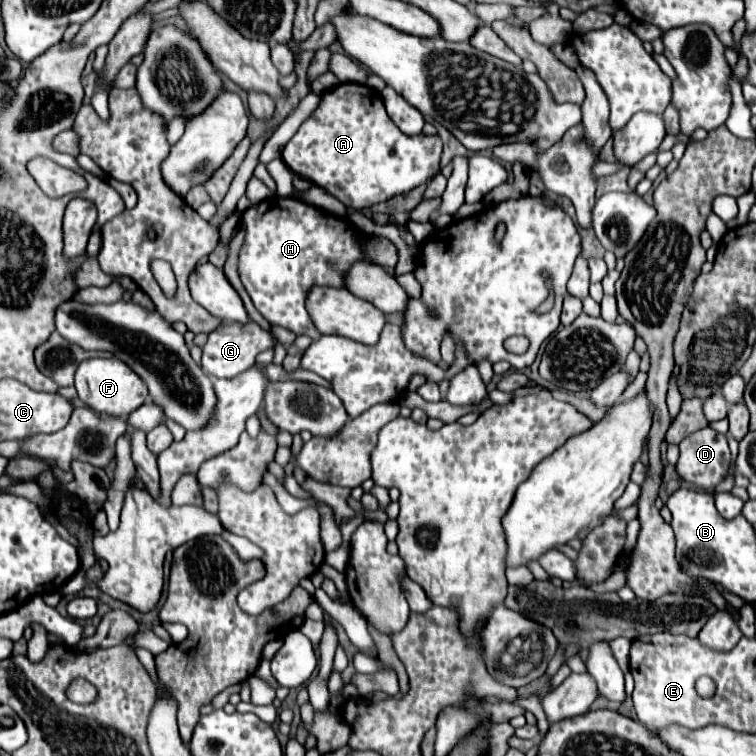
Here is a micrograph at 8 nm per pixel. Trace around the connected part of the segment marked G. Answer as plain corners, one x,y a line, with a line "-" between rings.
225,321
221,323
219,329
215,329
205,347
203,347
203,371
209,375
209,377
225,377
225,379
231,379
243,371
247,371
251,365
255,365
255,357
261,353
261,351
267,351
267,349
273,349
277,343
277,337
265,329
261,329
255,321
247,321
247,325
239,325
235,321

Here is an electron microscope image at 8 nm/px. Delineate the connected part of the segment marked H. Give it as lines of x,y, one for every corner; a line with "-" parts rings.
269,197
249,207
241,221
247,237
239,255
239,275
257,311
269,323
291,329
295,335
319,339
319,331
305,311
305,295
311,285
345,287
343,277
351,263
369,259
359,249
361,235
357,237
347,221
343,225
341,217
329,215
327,221
327,213
293,197

